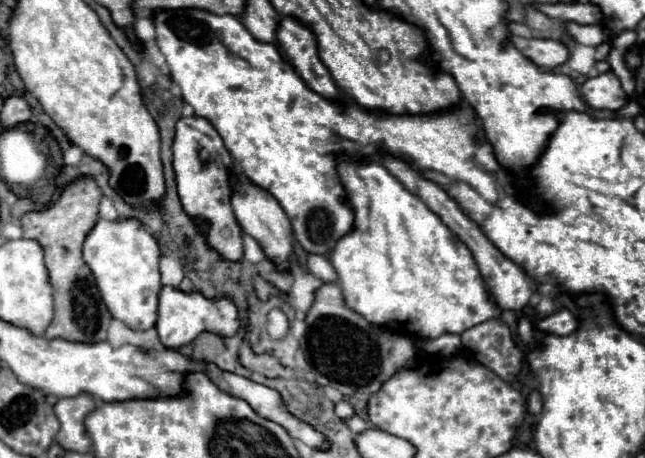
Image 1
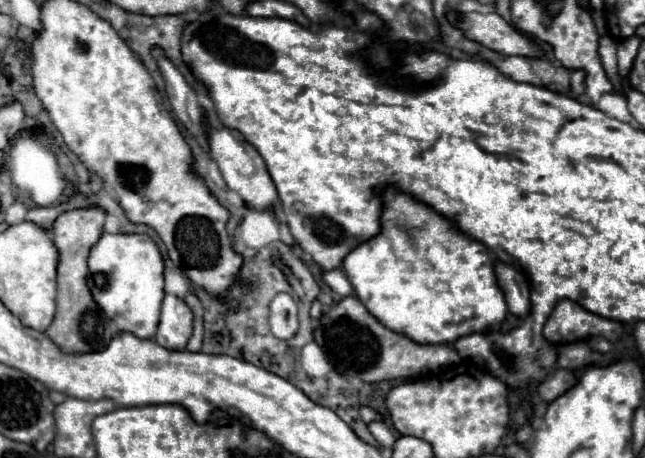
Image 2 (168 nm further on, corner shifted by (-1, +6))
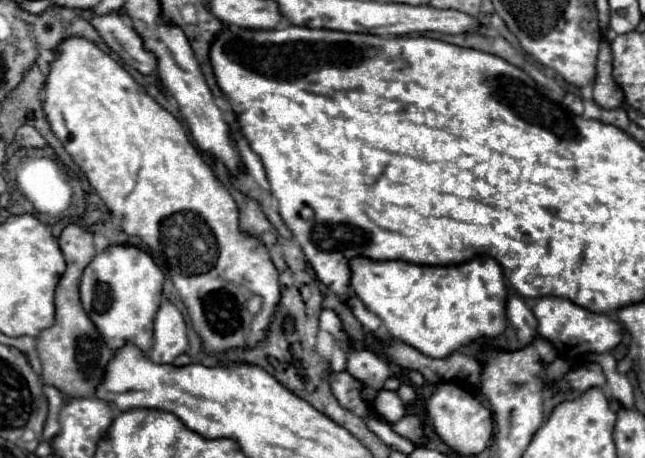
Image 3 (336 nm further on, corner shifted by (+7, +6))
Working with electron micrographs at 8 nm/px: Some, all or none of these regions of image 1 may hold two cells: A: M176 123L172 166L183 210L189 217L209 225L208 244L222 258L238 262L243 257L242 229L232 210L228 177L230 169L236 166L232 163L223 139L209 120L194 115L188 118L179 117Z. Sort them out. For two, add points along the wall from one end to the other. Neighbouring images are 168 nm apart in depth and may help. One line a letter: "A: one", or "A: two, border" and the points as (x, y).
A: one

